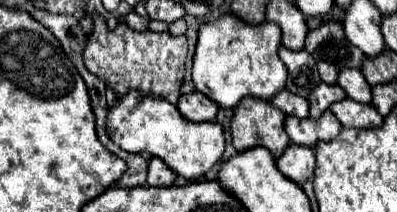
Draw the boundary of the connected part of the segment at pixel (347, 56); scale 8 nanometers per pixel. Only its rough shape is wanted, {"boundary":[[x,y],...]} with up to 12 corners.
{"boundary":[[337,21],[305,37],[325,83],[343,67],[361,67],[365,53],[347,41]]}

